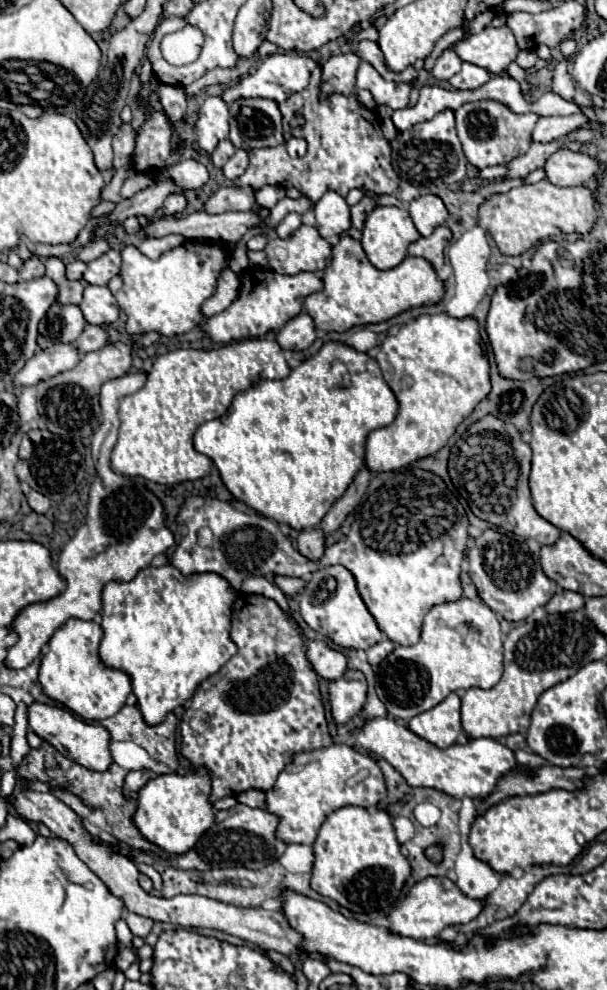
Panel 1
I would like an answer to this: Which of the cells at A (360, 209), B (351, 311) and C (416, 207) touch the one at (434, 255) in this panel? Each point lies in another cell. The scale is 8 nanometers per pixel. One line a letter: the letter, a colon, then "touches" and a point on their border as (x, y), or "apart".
A: apart
B: touches (424, 259)
C: touches (432, 232)

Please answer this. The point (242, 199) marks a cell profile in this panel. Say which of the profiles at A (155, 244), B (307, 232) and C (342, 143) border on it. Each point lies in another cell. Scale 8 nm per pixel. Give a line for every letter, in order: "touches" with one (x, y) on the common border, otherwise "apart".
A: apart
B: apart
C: touches (244, 186)

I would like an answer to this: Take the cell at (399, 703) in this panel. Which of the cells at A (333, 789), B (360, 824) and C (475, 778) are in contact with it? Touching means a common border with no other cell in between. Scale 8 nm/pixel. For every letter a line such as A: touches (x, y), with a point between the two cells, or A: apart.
A: apart
B: apart
C: touches (396, 718)

